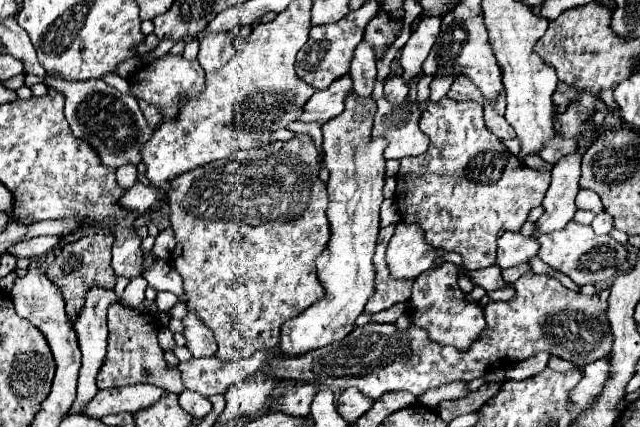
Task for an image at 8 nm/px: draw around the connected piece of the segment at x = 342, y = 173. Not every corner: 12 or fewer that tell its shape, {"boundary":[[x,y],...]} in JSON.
{"boundary":[[376,103],[322,125],[332,239],[324,297],[282,327],[280,355],[344,339],[374,293],[384,201]]}

